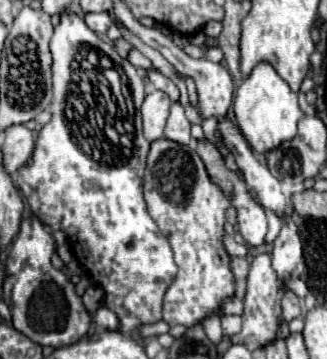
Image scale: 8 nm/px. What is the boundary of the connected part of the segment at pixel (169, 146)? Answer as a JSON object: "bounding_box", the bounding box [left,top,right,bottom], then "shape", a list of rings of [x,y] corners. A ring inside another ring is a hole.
{"bounding_box":[143,138,235,328],"shape":[[[167,138],[151,144],[143,188],[147,210],[161,234],[167,236],[179,266],[179,272],[163,298],[163,320],[169,326],[181,324],[191,328],[207,316],[217,314],[221,304],[235,294],[235,276],[229,268],[231,258],[223,246],[225,210],[229,208],[229,200],[219,186],[209,180],[199,154],[191,146]]]}

